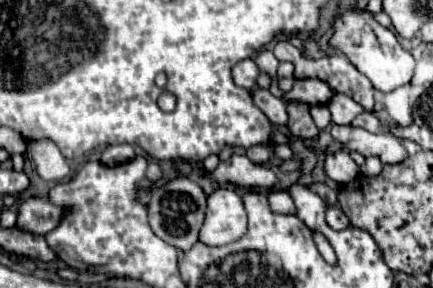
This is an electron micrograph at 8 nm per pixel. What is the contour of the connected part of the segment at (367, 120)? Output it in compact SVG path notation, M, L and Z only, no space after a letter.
M365 111L365 113L357 115L351 125L353 125L353 127L367 129L369 133L381 133L381 123L379 123L379 119L375 117L375 113L371 113L371 111Z

